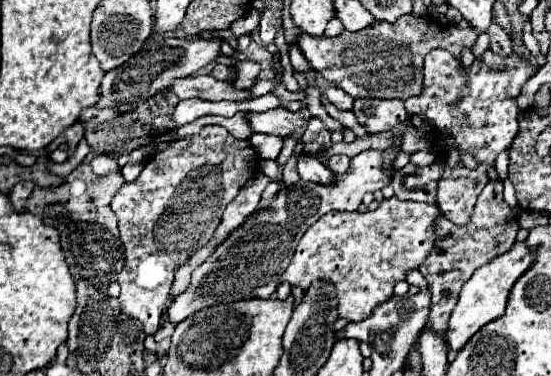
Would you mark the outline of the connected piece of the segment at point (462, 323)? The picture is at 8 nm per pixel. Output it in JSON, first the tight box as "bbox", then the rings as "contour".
{"bbox":[446,242,534,352],"contour":[[[516,242],[514,248],[510,248],[508,252],[504,252],[502,256],[494,258],[492,262],[480,266],[472,278],[462,286],[460,298],[456,308],[452,310],[452,316],[448,320],[448,330],[446,330],[446,344],[452,352],[458,352],[472,334],[476,334],[486,322],[496,320],[498,316],[504,314],[506,308],[506,300],[508,300],[508,292],[512,288],[512,284],[526,272],[526,268],[534,262],[530,250],[526,248],[524,242]]]}

